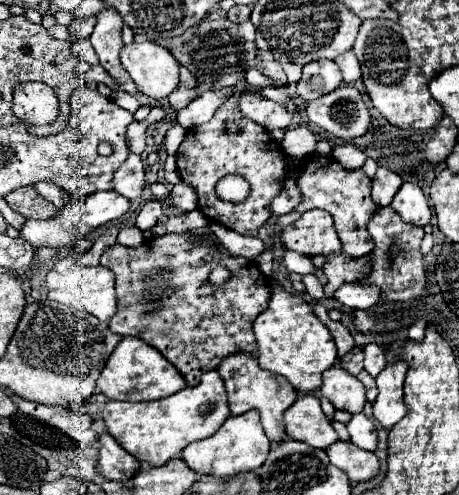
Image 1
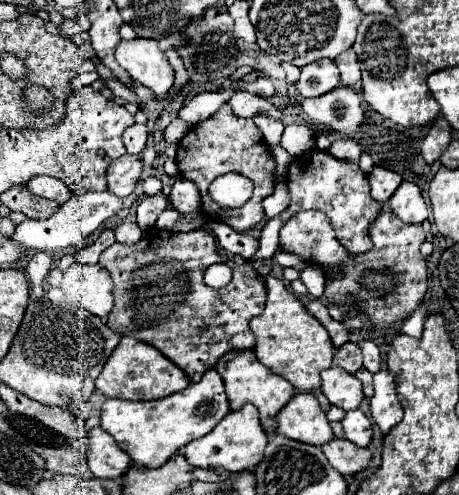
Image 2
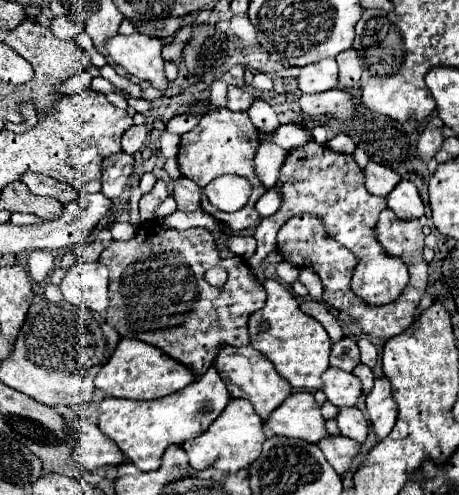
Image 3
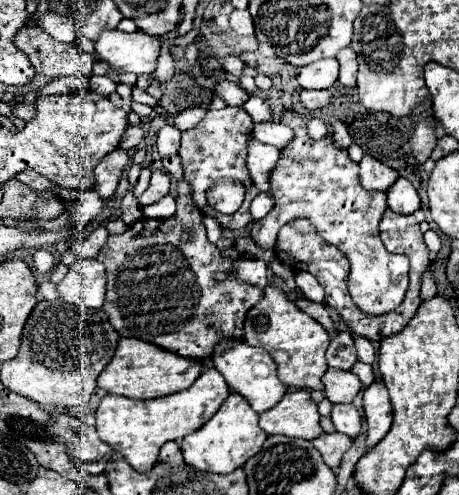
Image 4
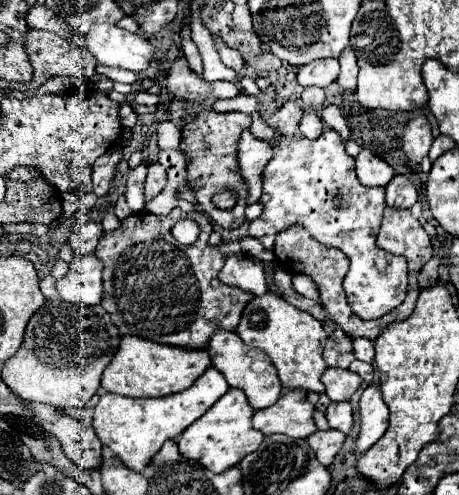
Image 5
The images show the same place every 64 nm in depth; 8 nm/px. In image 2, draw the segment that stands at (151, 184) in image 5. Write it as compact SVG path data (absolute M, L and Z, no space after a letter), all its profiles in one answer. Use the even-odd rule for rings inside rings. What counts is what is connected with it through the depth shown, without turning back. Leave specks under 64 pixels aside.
M158 192L154 196L144 196L138 202L138 222L136 224L142 230L152 228L154 222L156 222L156 218L158 218L158 214L166 208L166 202L168 202L168 198L166 198L164 192Z

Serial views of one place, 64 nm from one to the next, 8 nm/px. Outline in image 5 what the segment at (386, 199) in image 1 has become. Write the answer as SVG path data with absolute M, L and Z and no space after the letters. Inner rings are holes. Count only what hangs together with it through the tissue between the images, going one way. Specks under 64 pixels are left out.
M362 150L356 156L356 176L364 186L386 186L392 180L394 170L374 152Z

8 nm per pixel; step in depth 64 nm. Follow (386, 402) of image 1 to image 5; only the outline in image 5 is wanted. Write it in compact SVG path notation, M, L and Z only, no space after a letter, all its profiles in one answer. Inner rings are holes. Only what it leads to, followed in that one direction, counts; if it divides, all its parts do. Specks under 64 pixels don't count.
M368 386L360 396L360 434L354 442L354 454L360 456L386 432L388 408L376 386Z

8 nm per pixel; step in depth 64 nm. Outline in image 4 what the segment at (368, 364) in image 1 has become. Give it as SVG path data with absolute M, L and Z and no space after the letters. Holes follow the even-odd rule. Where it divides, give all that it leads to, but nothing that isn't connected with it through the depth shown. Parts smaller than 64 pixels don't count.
M356 338L356 352L358 352L358 360L360 362L366 362L366 364L372 364L374 358L376 358L376 350L374 350L374 344L368 340L368 338Z

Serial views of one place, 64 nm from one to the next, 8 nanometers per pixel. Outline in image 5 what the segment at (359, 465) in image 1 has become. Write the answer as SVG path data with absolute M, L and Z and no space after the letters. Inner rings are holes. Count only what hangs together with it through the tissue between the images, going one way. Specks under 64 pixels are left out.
M316 430L306 440L308 440L310 448L314 450L318 462L324 466L330 466L336 452L340 450L344 438L346 438L346 434L340 430Z

